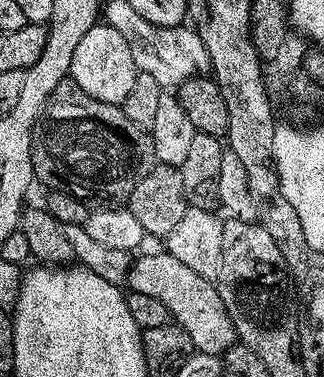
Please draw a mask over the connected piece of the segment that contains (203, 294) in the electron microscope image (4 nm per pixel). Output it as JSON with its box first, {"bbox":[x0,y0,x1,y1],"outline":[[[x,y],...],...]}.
{"bbox":[126,251,237,357],"outline":[[[161,251],[148,253],[145,257],[137,256],[128,273],[126,285],[131,291],[158,299],[169,311],[171,320],[184,327],[193,339],[195,352],[220,357],[230,346],[237,344],[236,328],[222,303],[219,288],[197,271],[186,267],[171,253]]]}

